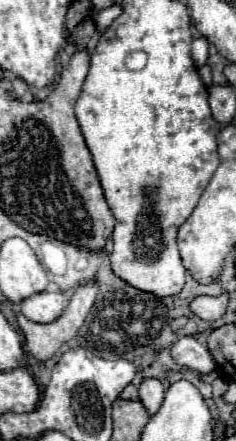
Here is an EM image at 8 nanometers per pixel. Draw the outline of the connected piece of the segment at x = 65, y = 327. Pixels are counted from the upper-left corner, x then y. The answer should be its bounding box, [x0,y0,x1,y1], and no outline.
[16,284,98,362]

